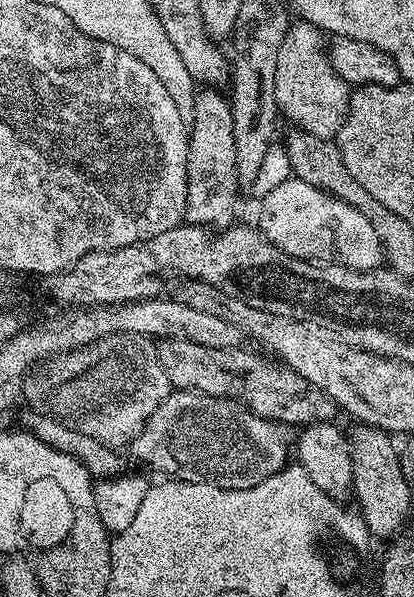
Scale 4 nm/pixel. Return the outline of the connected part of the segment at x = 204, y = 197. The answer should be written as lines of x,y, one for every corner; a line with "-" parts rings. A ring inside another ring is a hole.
200,89
190,100
190,130
188,132
188,188
186,189
187,222
209,229
233,226
236,198
242,184
238,177
238,157
234,149
234,117
227,94
216,89

